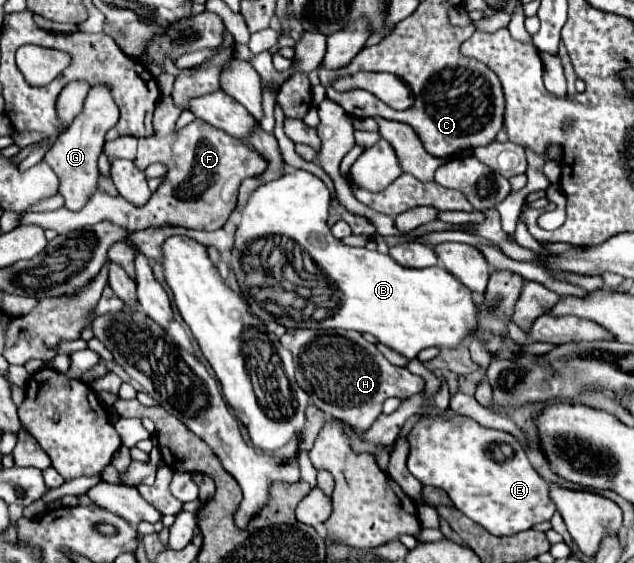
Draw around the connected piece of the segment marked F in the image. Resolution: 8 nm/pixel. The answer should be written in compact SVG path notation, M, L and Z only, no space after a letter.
M162 96L156 104L154 112L154 126L156 134L150 138L138 140L138 154L136 154L136 168L146 170L150 164L164 164L168 172L164 174L158 190L152 194L148 204L136 208L124 198L112 198L104 192L94 192L88 204L72 212L68 208L58 208L54 212L34 214L24 212L20 216L22 224L36 224L44 230L54 230L58 234L74 232L88 224L98 224L100 220L114 220L114 224L124 226L128 232L136 232L148 226L184 226L194 230L218 230L228 220L230 212L236 206L238 186L244 178L258 176L266 168L266 160L250 146L242 144L240 140L220 132L220 128L212 128L212 124L204 124L204 120L196 118L192 124L182 128L178 134L174 130L174 122L178 120L178 108L172 104L170 96Z

